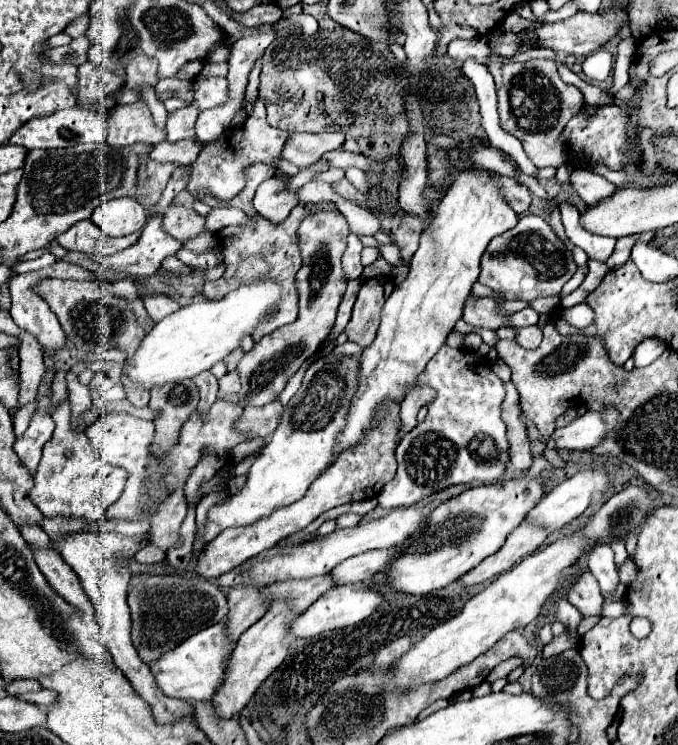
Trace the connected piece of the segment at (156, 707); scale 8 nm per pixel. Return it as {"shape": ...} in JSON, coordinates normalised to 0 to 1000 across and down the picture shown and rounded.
{"shape":[[[159,713],[112,715],[112,718],[100,718],[100,721],[91,721],[91,723],[83,726],[91,750],[112,766],[112,772],[118,774],[118,783],[124,788],[124,796],[139,809],[150,860],[153,860],[156,871],[162,874],[162,879],[168,882],[171,895],[177,895],[177,901],[192,914],[195,925],[224,949],[224,962],[230,965],[230,970],[257,970],[260,965],[271,965],[271,960],[283,960],[283,949],[268,938],[248,938],[236,928],[236,922],[230,922],[230,911],[227,911],[221,895],[206,887],[201,871],[195,868],[195,860],[192,860],[192,817],[189,817],[189,809],[186,809],[189,783],[195,777],[195,769],[180,761],[183,750],[177,750],[177,753],[165,750],[165,745],[195,748],[215,729],[218,729],[218,718],[183,721],[183,718],[159,715]]]}

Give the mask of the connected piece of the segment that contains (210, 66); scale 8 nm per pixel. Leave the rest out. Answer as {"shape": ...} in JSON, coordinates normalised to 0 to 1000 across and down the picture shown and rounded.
{"shape":[[[304,83],[294,101],[298,103],[322,102],[332,105],[336,99],[336,93],[338,89],[333,86],[333,83],[330,85]]]}

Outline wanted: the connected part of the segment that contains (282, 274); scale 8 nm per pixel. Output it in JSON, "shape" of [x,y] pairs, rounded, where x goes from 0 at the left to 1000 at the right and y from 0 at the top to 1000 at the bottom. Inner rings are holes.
{"shape":[[[375,221],[366,227],[366,246],[363,251],[357,254],[357,259],[351,259],[342,270],[336,270],[333,275],[336,278],[351,278],[357,281],[363,289],[375,291],[378,294],[378,302],[369,302],[369,305],[330,305],[327,310],[322,310],[322,321],[324,321],[324,329],[330,334],[330,356],[333,356],[333,364],[324,374],[319,377],[304,377],[301,383],[301,399],[304,401],[324,401],[330,399],[336,391],[354,385],[360,380],[360,374],[381,374],[381,372],[410,372],[416,374],[419,380],[419,396],[416,396],[416,404],[413,409],[407,412],[407,417],[398,423],[398,428],[392,434],[386,434],[372,455],[381,458],[386,450],[395,450],[401,442],[410,442],[413,436],[422,436],[422,434],[431,434],[437,431],[440,426],[440,391],[437,391],[437,364],[442,361],[442,353],[445,353],[445,342],[442,342],[442,332],[440,332],[440,318],[437,318],[437,310],[440,310],[440,302],[445,299],[445,294],[451,289],[457,289],[463,281],[460,278],[437,278],[431,281],[431,289],[425,291],[425,297],[416,297],[416,299],[401,299],[389,291],[383,291],[372,275],[369,275],[369,267],[378,256],[378,251],[383,248],[383,243],[395,240],[401,235],[401,227],[392,224],[392,221]]]}

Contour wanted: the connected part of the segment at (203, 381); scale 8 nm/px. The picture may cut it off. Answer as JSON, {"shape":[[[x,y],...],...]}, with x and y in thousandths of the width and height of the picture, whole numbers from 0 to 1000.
{"shape":[[[298,498],[295,503],[289,503],[283,509],[289,514],[289,519],[295,522],[295,541],[292,541],[292,552],[307,552],[313,546],[313,541],[322,533],[322,509],[310,501],[310,498]]]}

